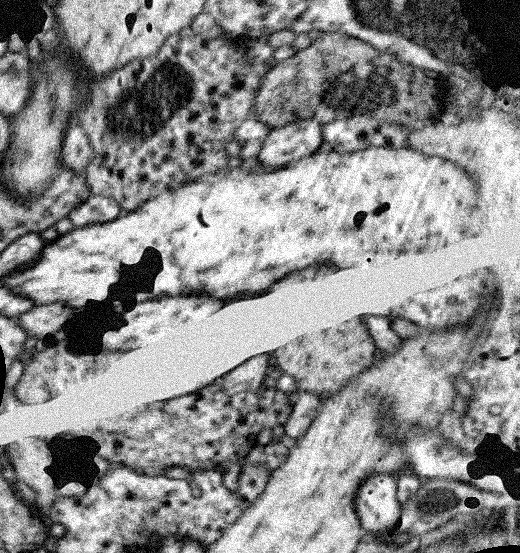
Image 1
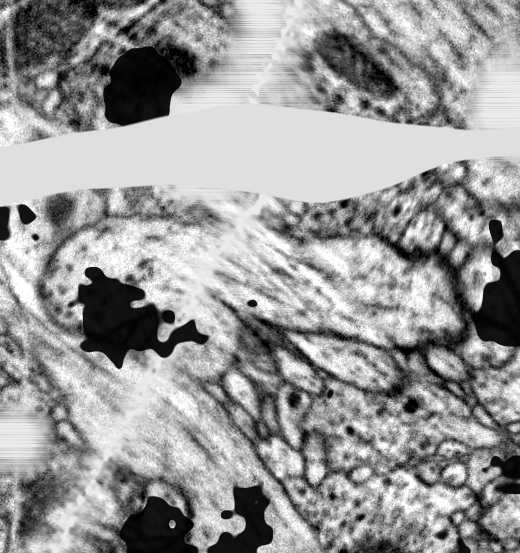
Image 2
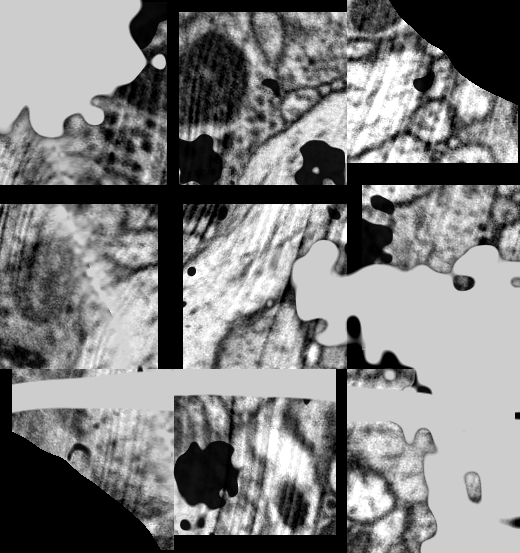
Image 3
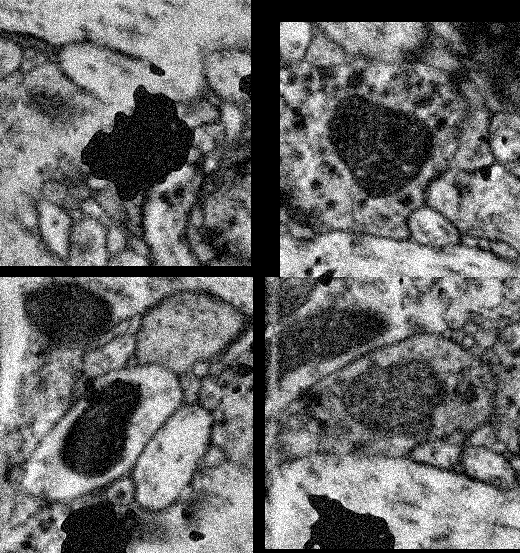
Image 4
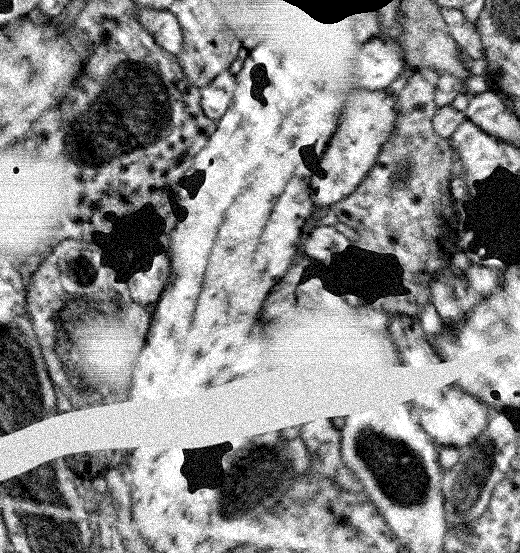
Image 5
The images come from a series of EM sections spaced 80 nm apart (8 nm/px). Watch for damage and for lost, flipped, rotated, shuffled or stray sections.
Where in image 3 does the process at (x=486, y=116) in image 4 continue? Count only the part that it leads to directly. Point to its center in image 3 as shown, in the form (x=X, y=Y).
(x=269, y=29)

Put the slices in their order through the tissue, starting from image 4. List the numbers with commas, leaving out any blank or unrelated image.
4, 5, 3, 1, 2

